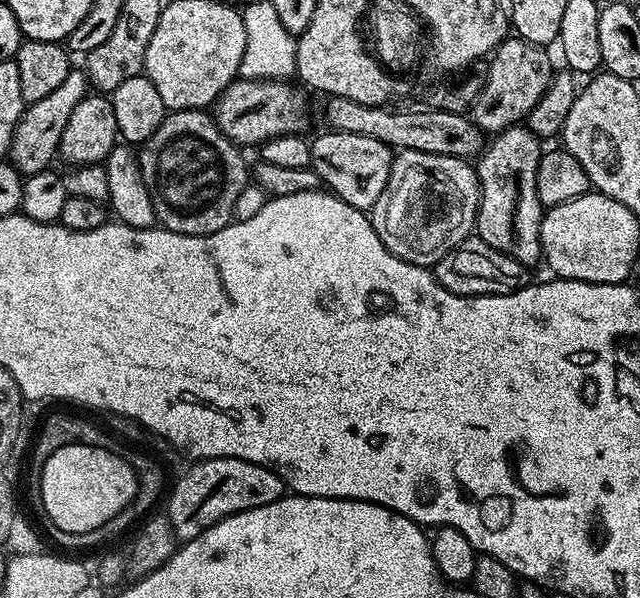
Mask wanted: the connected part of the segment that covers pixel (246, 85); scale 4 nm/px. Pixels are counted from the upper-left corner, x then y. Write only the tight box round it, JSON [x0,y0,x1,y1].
[213,78,307,146]

